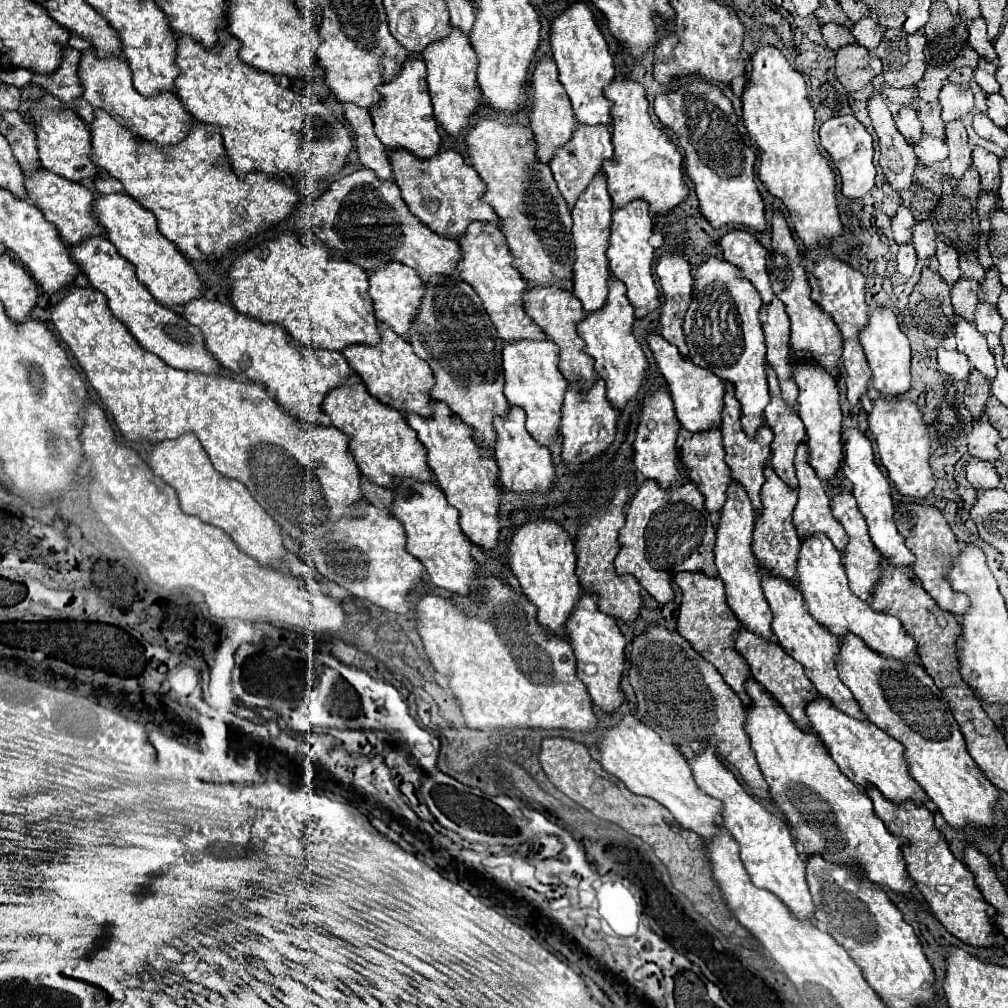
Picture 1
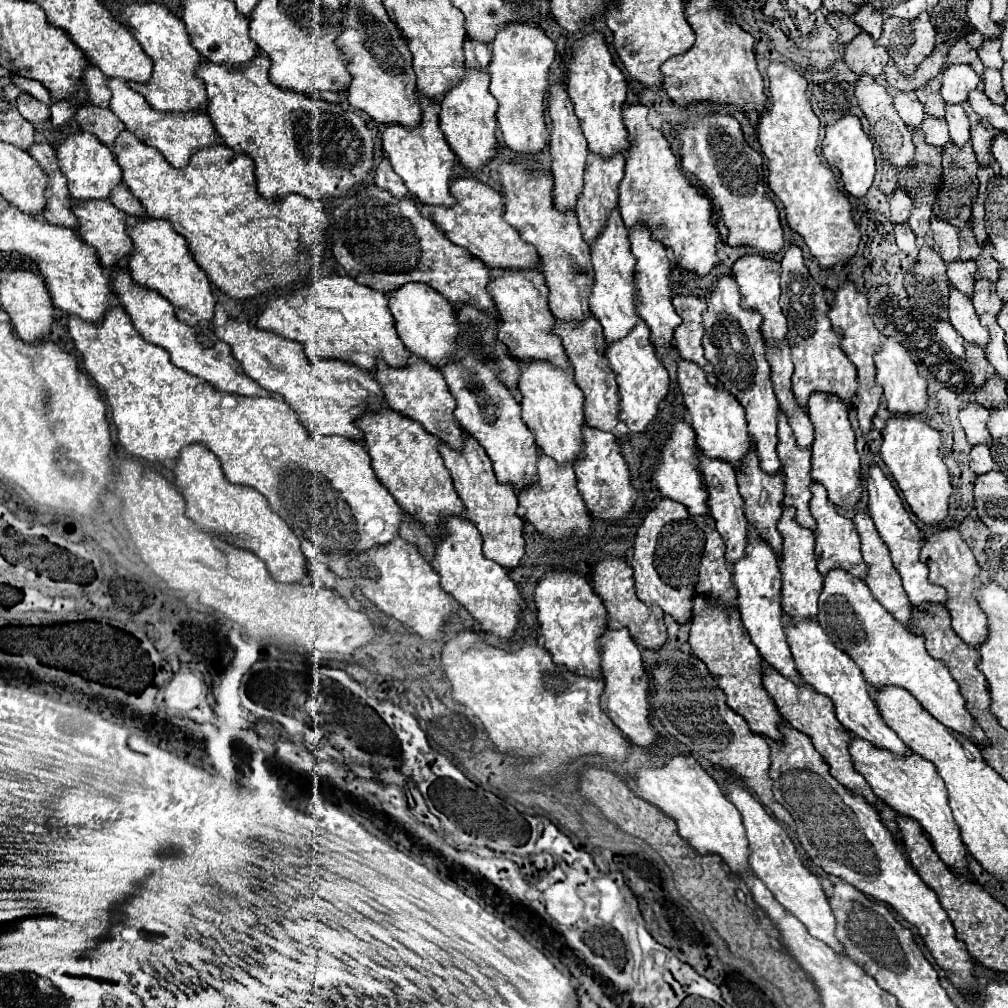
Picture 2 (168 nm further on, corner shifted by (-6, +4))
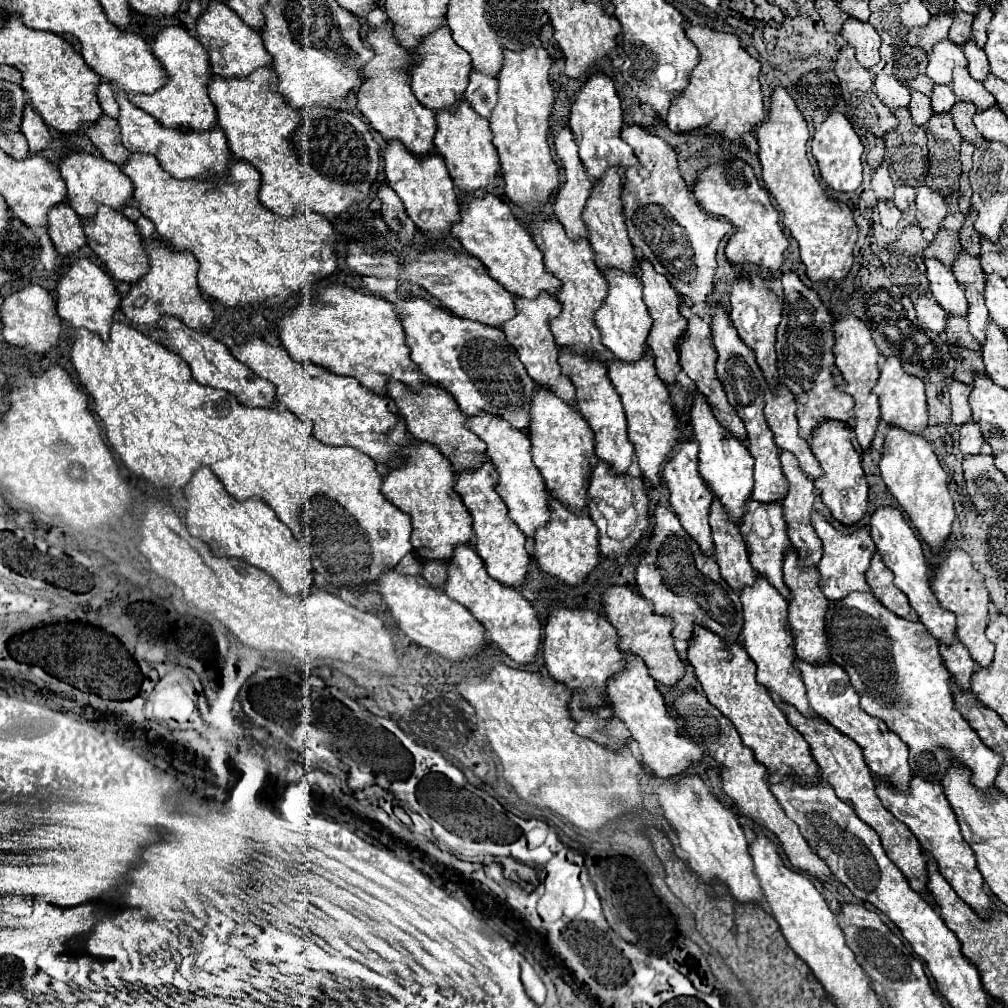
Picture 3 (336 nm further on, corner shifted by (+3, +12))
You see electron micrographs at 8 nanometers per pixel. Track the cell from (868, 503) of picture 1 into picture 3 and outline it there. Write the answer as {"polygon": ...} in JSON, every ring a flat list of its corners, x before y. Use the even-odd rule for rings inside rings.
{"polygon":[[879,508,871,516,871,538,877,546,877,552,881,554,883,564,895,574,895,586,905,592,909,598,911,608,919,614,919,620,925,624,925,628,937,638,937,642,951,646,957,640,957,622,955,616,939,606,939,600,931,592,931,568,927,566,927,560,921,550,921,542,915,538,913,530,905,522,903,514,897,508]]}

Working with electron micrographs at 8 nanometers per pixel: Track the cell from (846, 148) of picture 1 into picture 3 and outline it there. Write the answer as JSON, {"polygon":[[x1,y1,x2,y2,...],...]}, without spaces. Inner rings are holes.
{"polygon":[[833,112,821,126,817,126,813,140,811,140,811,150,817,160,819,174,829,188,833,188,837,192,853,192,859,188,859,184,863,180,861,178,863,146,861,146,857,132,853,130,853,126,849,124,849,120,843,114]]}

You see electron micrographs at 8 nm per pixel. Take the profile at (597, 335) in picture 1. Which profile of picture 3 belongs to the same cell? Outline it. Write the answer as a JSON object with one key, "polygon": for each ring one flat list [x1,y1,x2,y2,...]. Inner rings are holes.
{"polygon":[[649,352,635,364,625,364,621,360,613,360,609,364,609,378,623,402,625,414,627,414,629,440,635,446,641,476,645,480,649,480,651,488,659,488,661,486,661,466,667,462,667,456,673,450,673,446,681,440,681,430,677,426,677,416,673,410,671,394,667,390,667,386,663,384,663,380,657,376,653,356]]}

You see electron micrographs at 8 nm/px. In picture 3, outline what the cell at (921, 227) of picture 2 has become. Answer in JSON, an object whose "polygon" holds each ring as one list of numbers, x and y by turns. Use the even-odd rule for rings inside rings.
{"polygon":[[897,186,897,188,895,188,895,196,893,196,895,206,897,206,899,210,909,210,909,208,913,208,913,206,915,206,915,190,916,188,913,186]]}

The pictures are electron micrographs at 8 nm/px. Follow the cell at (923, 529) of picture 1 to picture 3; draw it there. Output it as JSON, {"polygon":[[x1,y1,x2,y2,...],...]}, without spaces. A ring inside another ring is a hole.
{"polygon":[[951,550,941,556,941,566,933,570,933,580,931,580,933,592,939,600,939,604,953,612,957,616,957,626,959,626,959,640,961,644,971,652,971,658,979,666,991,666,993,660,993,644,987,640,985,630,987,630,987,620,989,620,989,592,983,584,983,576,973,568,971,558,961,552,961,550]]}

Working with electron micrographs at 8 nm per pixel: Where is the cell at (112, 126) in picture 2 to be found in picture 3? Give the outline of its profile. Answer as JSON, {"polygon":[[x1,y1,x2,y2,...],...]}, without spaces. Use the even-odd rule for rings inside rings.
{"polygon":[[101,116,99,122,87,124,83,128,83,132,89,136,93,146,97,146,101,150,105,160,109,160,117,166,123,166,129,160,131,152,127,152,121,144,121,132,119,132,117,120,109,118,109,116]]}

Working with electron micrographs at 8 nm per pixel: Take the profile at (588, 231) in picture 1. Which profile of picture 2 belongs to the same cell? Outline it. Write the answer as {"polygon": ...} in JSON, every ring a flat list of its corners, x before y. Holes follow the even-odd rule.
{"polygon":[[612,208,612,212,608,214,608,224,604,226,604,232,600,234,600,238,596,238,594,244,590,246,590,256,594,266,590,312,600,320,606,340,614,342,624,338,638,320,636,306,634,306,634,284,632,284,636,260,630,254,628,230,616,208]]}

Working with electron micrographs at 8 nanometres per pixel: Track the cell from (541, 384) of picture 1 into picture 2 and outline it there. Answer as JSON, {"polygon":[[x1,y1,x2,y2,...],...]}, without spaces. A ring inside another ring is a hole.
{"polygon":[[518,360,520,364,520,406,522,406,522,420,534,432,536,446,554,458,556,462,574,462,576,454,582,446,582,426,584,426,584,396,576,386,572,368,556,368,548,364,548,360]]}

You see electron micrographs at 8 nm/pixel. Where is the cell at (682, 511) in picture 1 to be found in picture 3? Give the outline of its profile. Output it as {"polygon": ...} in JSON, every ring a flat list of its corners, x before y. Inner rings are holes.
{"polygon":[[657,506,651,522,651,542,637,566,637,590,641,596,655,606,657,614,673,618,675,638,689,642,693,638,693,626,703,626,721,636,725,644,737,642,743,630,743,608,739,608,739,594,719,576,713,556,701,554,697,542,683,530,673,510]]}

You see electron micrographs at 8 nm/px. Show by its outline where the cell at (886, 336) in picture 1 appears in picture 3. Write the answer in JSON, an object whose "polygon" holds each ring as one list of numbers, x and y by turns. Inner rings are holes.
{"polygon":[[887,358,885,360,879,382,875,384,873,392,879,398,881,420,885,420,889,426,901,428,909,434,923,434,923,430,927,428,927,402,925,402,923,380,905,374,899,358]]}

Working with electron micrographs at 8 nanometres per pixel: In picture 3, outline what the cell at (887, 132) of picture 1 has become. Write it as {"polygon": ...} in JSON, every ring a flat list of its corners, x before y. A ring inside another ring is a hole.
{"polygon":[[845,44,841,46,839,54,837,54,837,64,835,64,835,74,839,78,839,86,841,86,841,92,843,92,843,100,845,100,845,106,847,106,847,118,857,124,859,128,863,130,871,130,877,138,885,138,889,130,893,130,897,126,897,118,893,116,893,112,877,98,877,92,875,92,875,86,873,86,873,80,871,80,871,74,869,70,865,70,857,58,855,58,855,50]]}

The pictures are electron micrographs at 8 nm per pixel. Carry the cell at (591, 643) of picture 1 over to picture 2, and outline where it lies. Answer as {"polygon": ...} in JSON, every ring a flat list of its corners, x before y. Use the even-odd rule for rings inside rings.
{"polygon":[[606,628,598,640,600,648,600,672,604,676,604,692,600,696,600,706,608,718,622,730,622,734,642,748,650,748,656,738,656,730,648,724,648,676,642,666,642,656,626,628]]}

